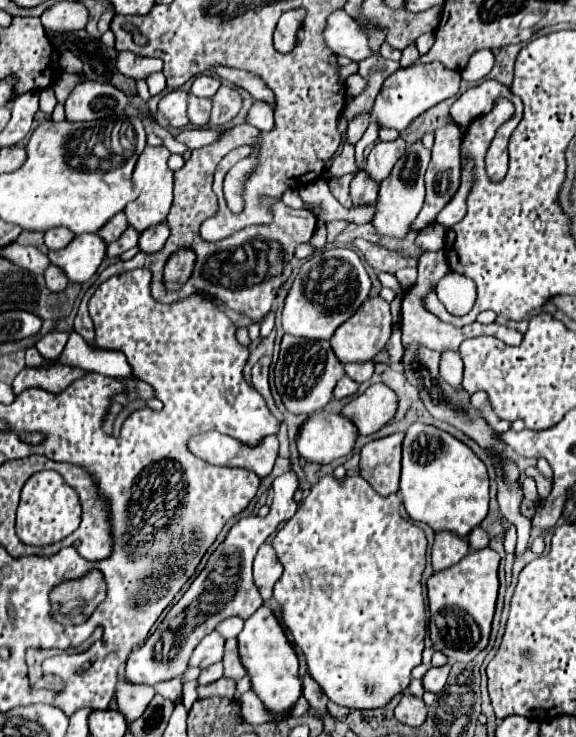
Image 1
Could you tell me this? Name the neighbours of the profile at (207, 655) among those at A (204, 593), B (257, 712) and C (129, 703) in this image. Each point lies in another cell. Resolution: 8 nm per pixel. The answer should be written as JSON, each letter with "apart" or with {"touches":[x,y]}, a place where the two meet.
{"A":{"touches":[195,647]},"B":"apart","C":"apart"}

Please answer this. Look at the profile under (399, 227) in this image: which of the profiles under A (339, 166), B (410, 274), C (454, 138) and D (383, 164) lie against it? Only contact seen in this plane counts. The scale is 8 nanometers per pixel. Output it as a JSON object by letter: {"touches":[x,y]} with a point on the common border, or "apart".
{"A":"apart","B":"apart","C":{"touches":[424,191]},"D":{"touches":[393,166]}}

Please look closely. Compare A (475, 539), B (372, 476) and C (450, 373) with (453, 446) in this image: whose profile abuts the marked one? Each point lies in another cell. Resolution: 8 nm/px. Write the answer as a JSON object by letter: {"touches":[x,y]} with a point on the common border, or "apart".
{"A":{"touches":[471,530]},"B":{"touches":[400,462]},"C":"apart"}

